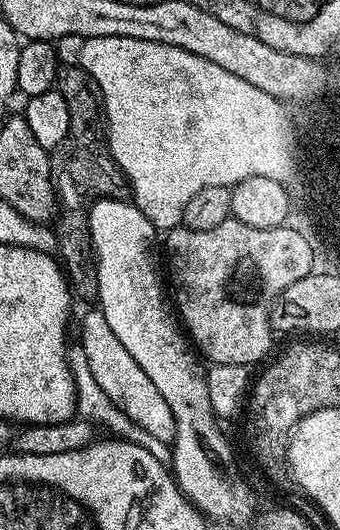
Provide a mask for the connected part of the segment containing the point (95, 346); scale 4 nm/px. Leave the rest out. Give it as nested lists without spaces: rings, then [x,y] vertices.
[[[94,307],[90,310],[92,311],[83,317],[80,325],[79,344],[86,355],[94,379],[97,380],[102,391],[109,395],[114,405],[122,408],[130,419],[141,424],[150,435],[157,436],[166,444],[171,444],[176,436],[176,417],[166,403],[166,399],[160,395],[154,383],[150,381],[150,377],[138,363],[134,362],[134,357],[126,351],[126,347],[110,330],[110,325],[100,309]]]

